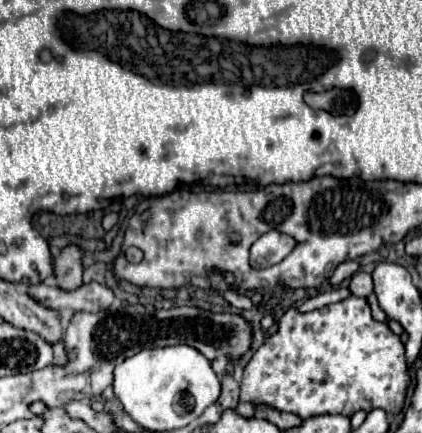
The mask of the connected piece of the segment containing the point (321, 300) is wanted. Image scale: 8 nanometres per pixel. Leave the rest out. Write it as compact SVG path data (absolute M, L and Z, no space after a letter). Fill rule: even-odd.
M339 288L339 290L331 290L331 292L325 292L325 294L319 294L315 298L309 298L305 300L297 310L299 312L311 312L311 310L317 310L317 308L323 308L327 304L335 304L335 302L341 302L349 296L351 292L347 288Z

